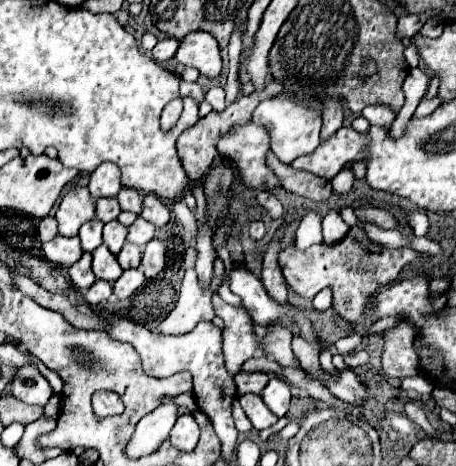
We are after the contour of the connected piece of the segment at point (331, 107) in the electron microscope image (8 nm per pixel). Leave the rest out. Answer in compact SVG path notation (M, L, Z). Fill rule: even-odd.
M320 100L322 102L322 116L324 116L324 124L322 124L322 142L328 140L330 134L334 134L344 120L344 110L342 110L342 102L340 100Z

